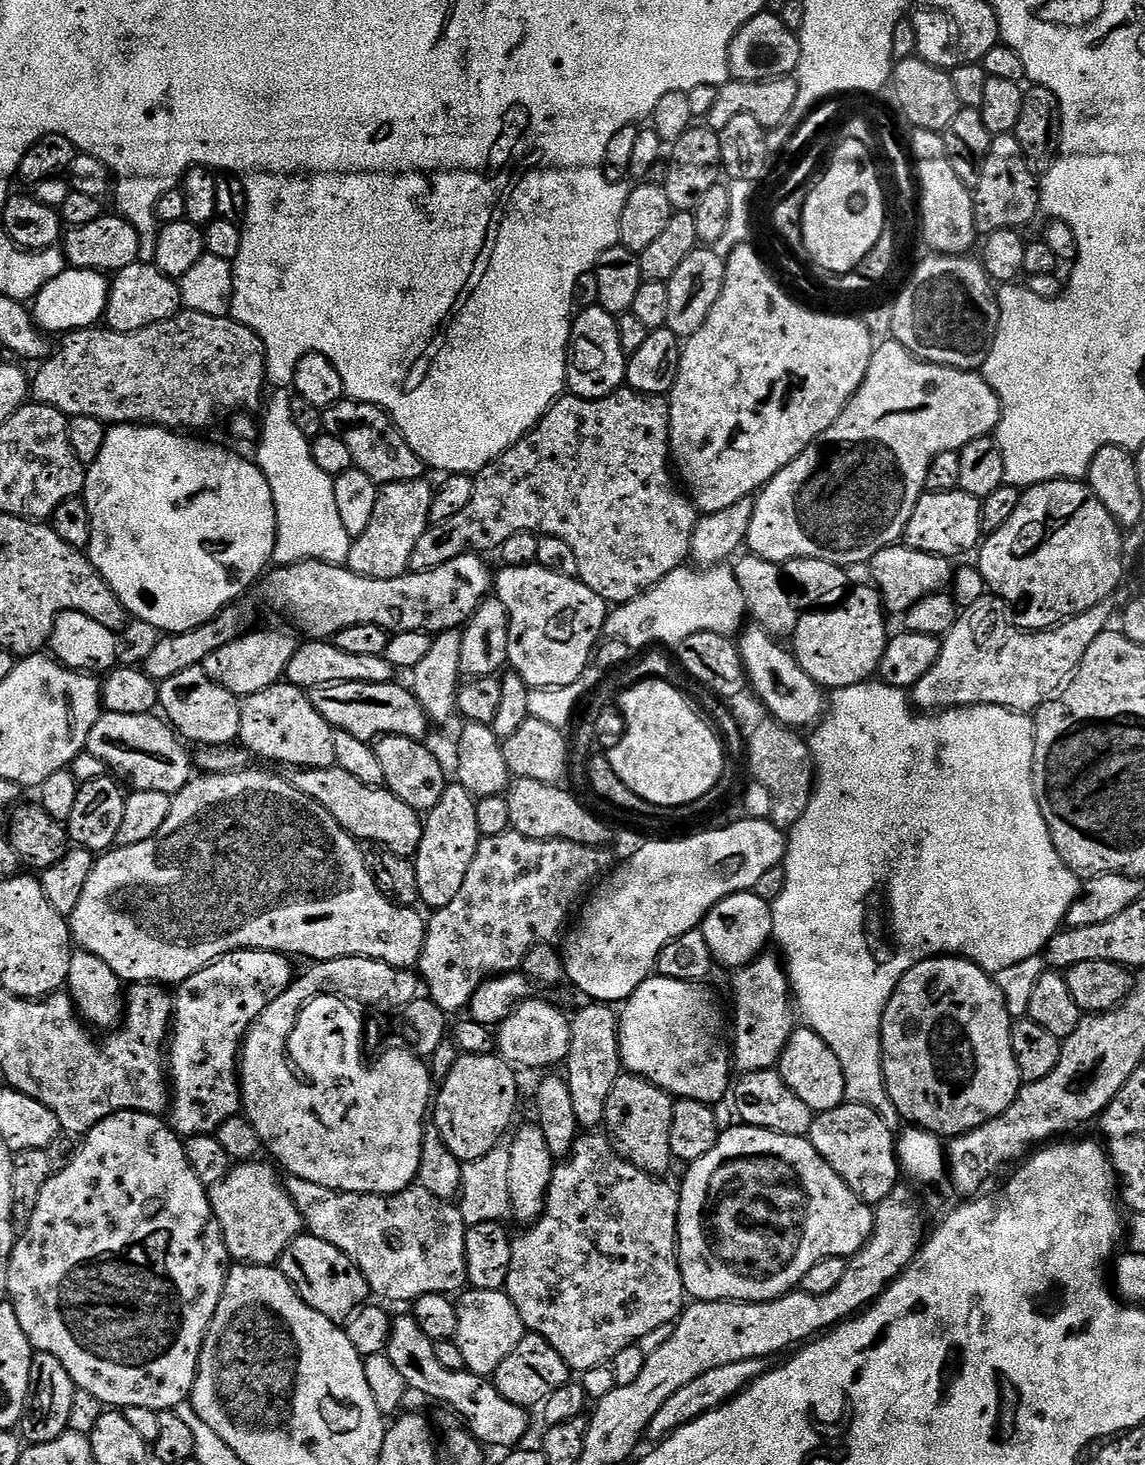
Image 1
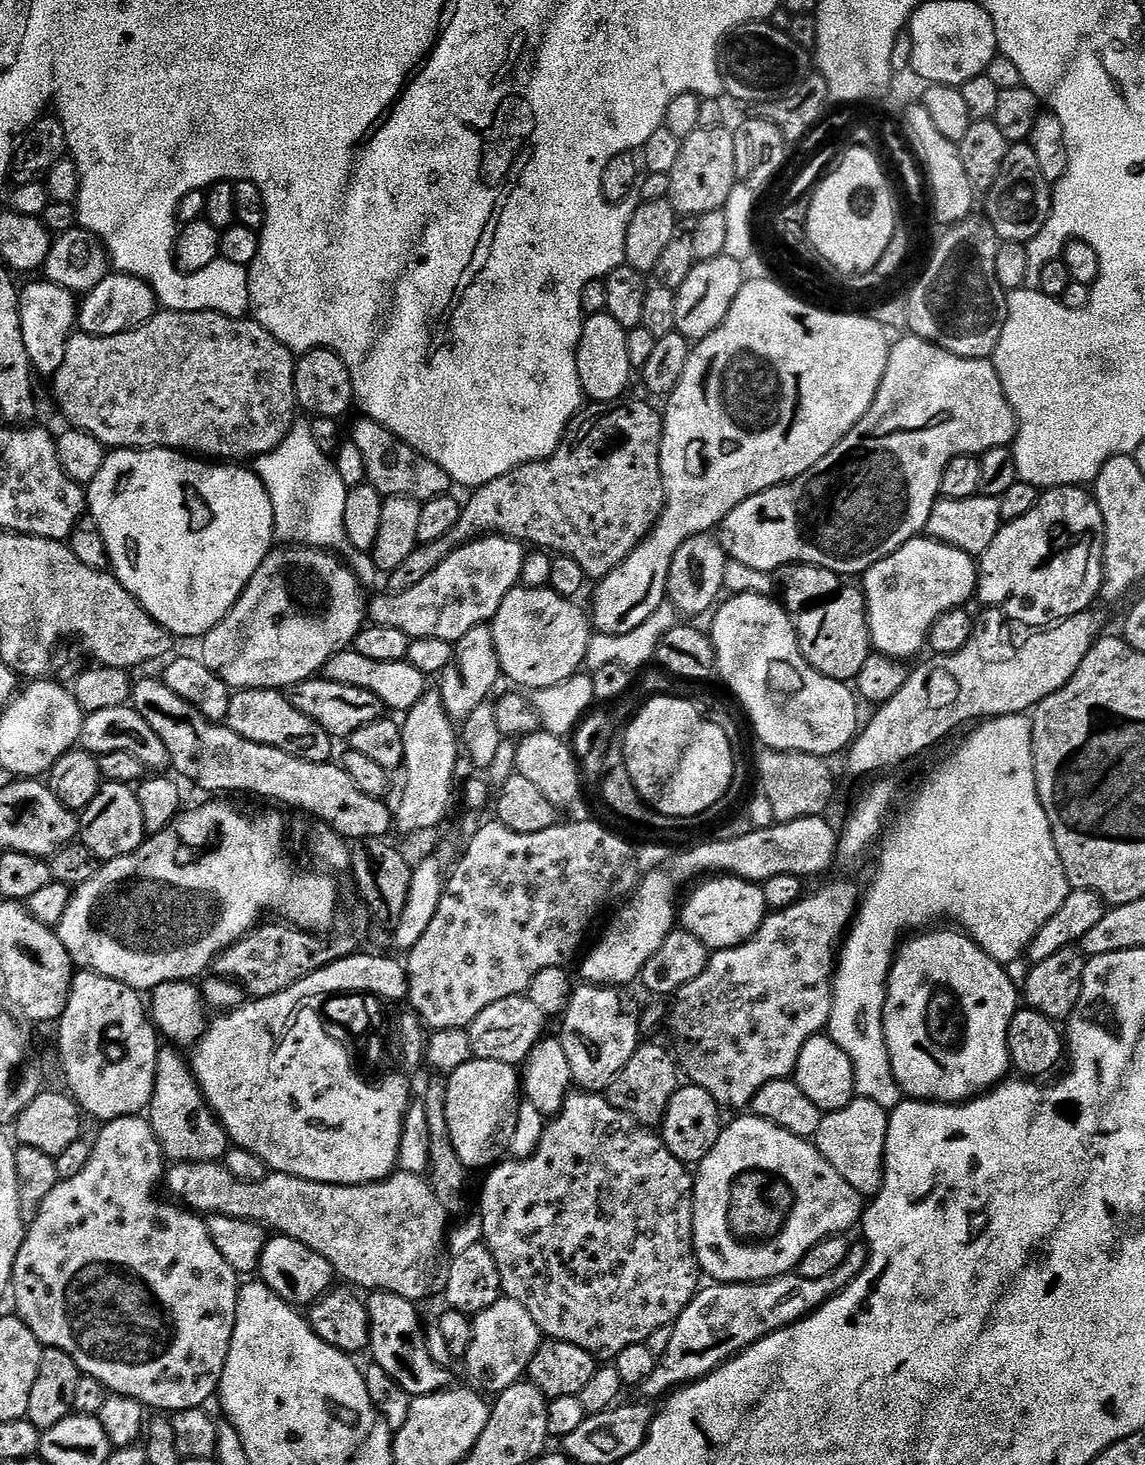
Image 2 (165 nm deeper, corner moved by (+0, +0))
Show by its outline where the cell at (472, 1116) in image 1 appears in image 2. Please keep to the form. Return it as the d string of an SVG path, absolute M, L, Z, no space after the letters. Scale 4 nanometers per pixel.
M473 1058L458 1066L447 1079L446 1119L458 1158L468 1170L491 1169L505 1155L514 1134L516 1113L522 1101L521 1077L506 1062Z

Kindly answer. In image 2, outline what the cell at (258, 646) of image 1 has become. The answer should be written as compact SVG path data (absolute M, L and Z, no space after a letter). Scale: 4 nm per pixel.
M276 546L258 566L254 578L238 598L238 602L202 637L204 665L218 674L233 690L245 688L291 689L294 684L313 679L323 673L326 662L334 654L347 652L356 643L356 636L366 626L370 612L370 600L359 578L353 574L343 559L327 548L307 546Z

